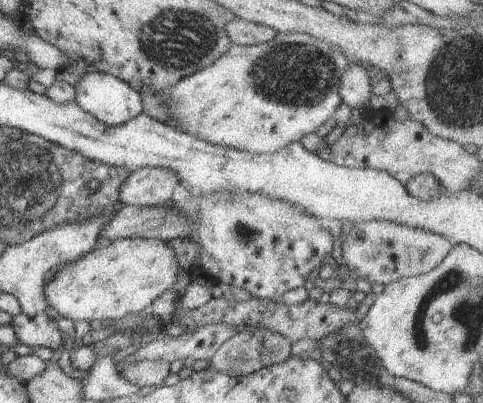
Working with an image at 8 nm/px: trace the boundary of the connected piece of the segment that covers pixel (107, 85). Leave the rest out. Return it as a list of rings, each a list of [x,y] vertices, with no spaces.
[[[89,69],[74,87],[76,103],[86,113],[92,114],[106,125],[120,125],[144,112],[143,101],[138,91],[108,72]]]

